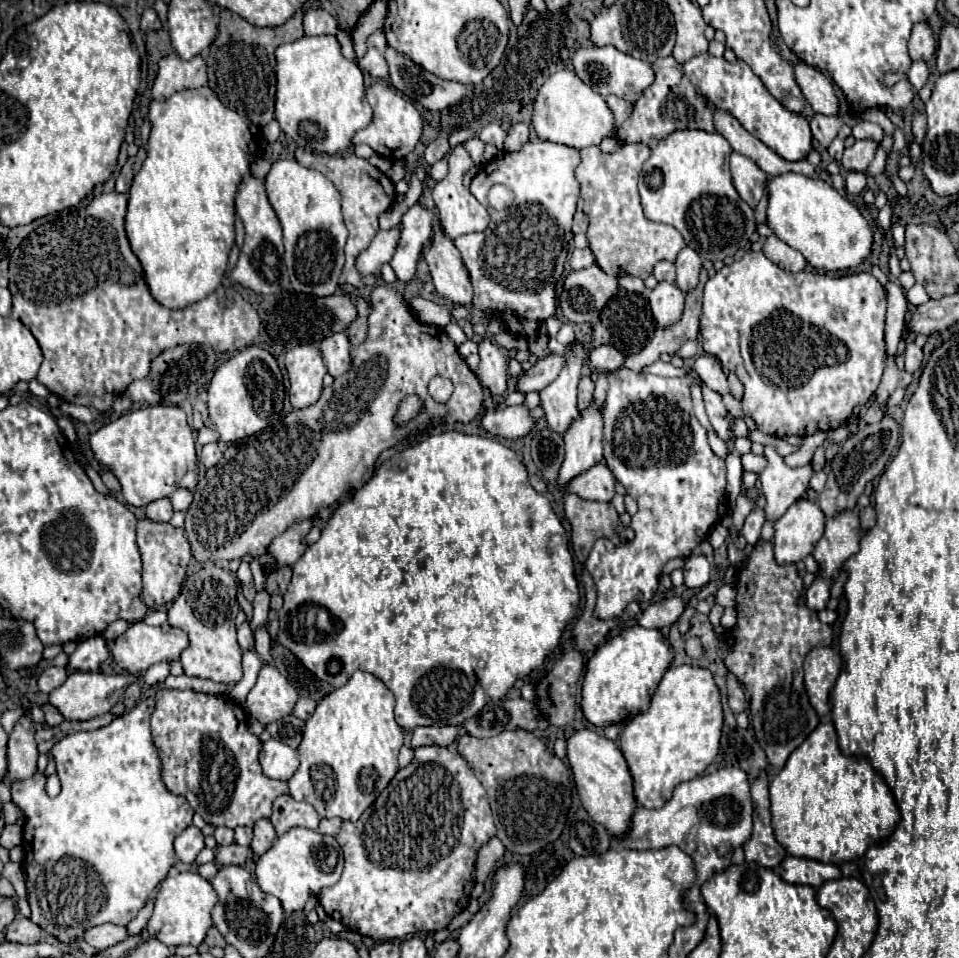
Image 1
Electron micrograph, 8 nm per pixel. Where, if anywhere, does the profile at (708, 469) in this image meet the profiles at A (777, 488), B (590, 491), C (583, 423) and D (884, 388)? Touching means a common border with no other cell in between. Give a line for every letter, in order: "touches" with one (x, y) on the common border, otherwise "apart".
A: apart
B: touches (609, 469)
C: touches (602, 436)
D: apart

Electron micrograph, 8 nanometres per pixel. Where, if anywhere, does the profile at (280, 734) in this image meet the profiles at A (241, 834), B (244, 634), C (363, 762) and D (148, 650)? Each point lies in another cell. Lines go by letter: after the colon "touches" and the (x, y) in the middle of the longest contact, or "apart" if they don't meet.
A: apart
B: apart
C: touches (302, 734)
D: apart

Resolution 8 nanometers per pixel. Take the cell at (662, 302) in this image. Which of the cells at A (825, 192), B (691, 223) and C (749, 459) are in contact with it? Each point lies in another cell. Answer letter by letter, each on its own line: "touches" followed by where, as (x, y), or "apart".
A: apart
B: apart
C: apart

